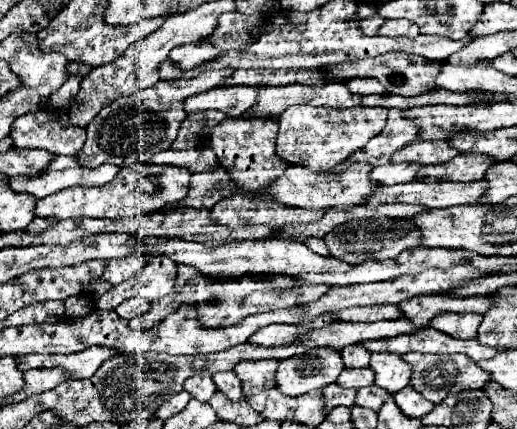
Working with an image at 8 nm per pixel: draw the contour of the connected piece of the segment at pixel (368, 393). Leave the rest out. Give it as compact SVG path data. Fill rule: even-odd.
M375 384L365 386L361 390L357 390L357 398L355 404L363 406L363 408L371 408L371 410L379 410L381 404L389 398L389 392L381 392L381 388L377 388Z

